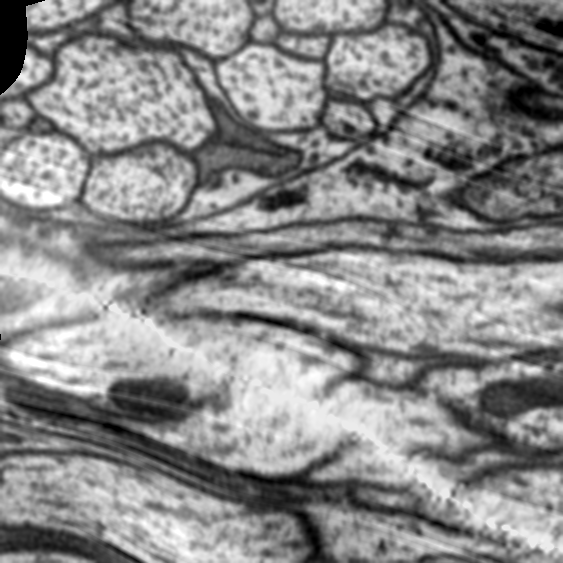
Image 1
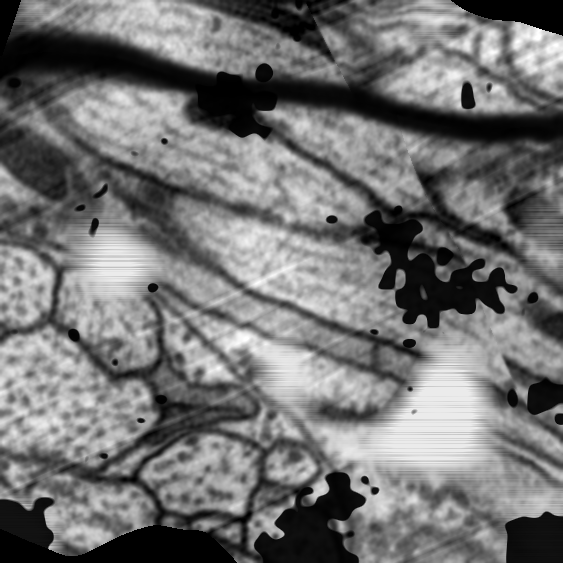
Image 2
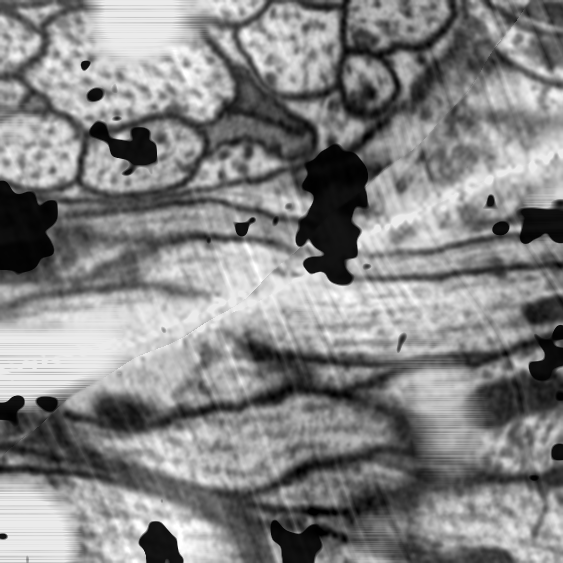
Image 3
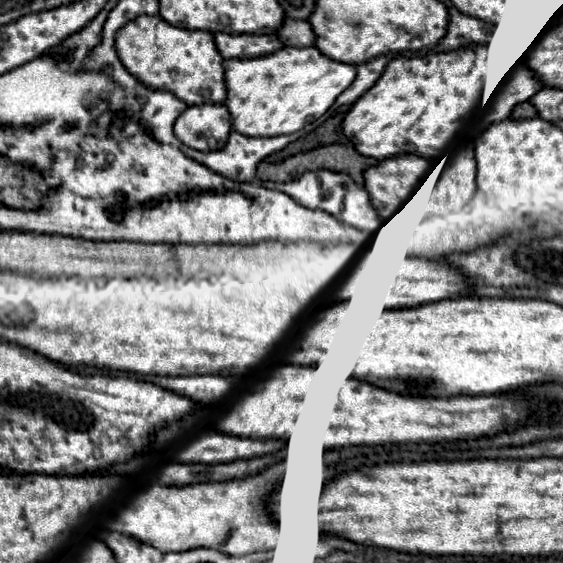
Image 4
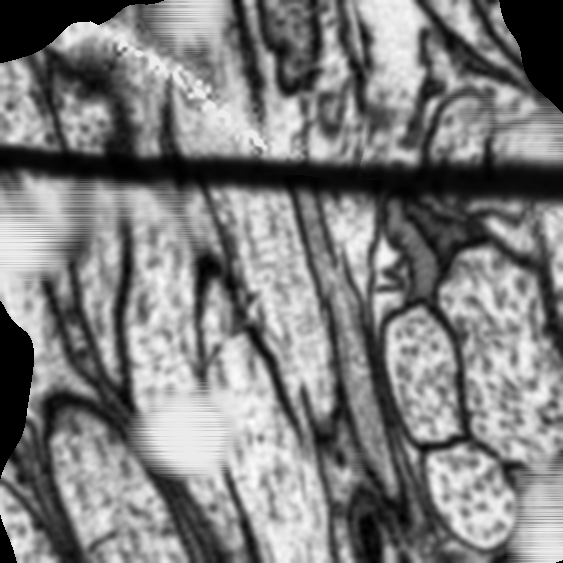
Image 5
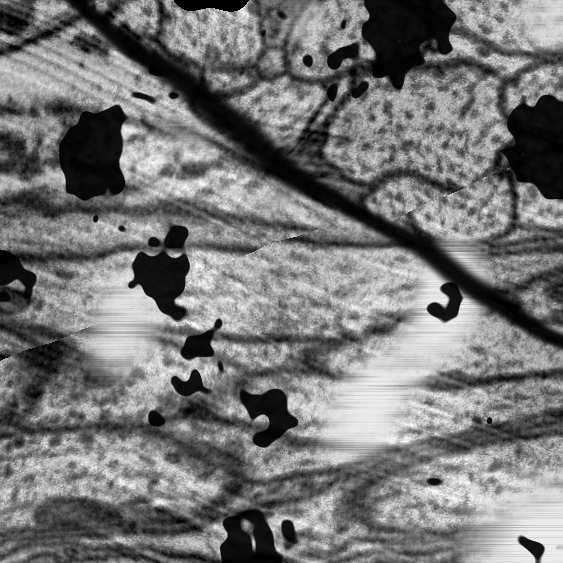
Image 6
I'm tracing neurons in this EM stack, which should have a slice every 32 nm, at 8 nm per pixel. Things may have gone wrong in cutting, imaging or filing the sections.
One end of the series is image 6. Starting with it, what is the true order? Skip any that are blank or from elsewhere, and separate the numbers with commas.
6, 5, 4, 3, 2, 1

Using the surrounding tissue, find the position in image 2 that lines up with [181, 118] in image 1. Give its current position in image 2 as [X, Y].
[123, 408]

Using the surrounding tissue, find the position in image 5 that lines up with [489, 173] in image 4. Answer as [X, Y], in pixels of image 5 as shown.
[444, 463]

